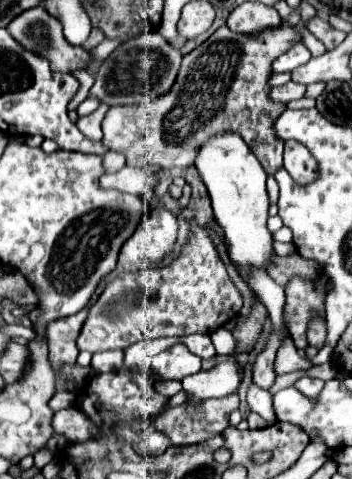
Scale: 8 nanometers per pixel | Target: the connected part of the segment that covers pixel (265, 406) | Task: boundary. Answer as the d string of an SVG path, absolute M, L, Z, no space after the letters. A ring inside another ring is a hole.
M252 383L250 389L248 389L248 403L250 403L250 409L252 409L254 413L258 413L260 417L264 417L270 425L278 421L278 417L274 415L274 407L272 407L272 397L270 397L270 393L256 389L254 383Z

